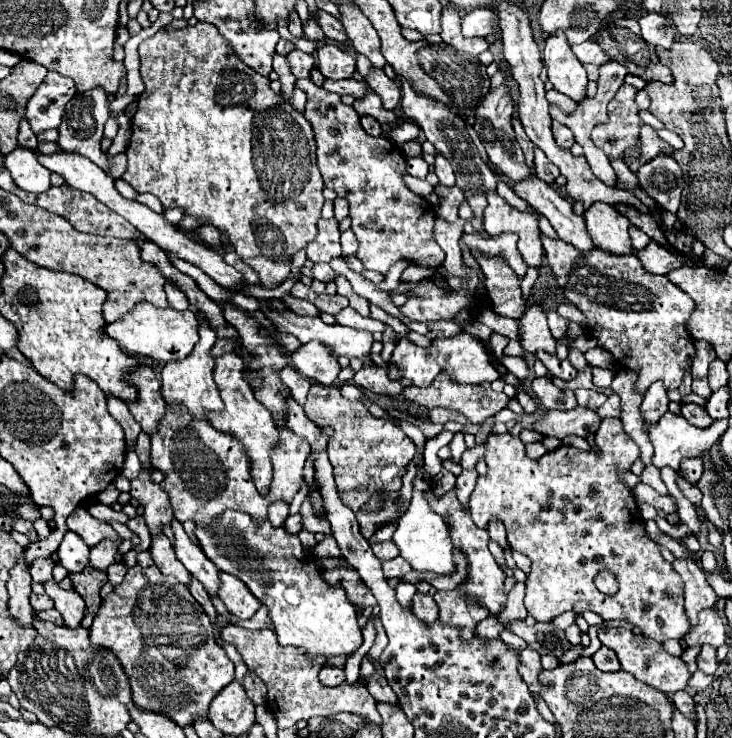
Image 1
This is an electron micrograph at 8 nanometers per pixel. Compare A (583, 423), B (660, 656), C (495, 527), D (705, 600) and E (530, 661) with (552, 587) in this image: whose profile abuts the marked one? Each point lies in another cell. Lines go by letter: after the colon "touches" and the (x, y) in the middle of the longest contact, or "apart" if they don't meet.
A: touches (598, 427)
B: touches (651, 638)
C: touches (503, 527)
D: touches (682, 594)
E: apart

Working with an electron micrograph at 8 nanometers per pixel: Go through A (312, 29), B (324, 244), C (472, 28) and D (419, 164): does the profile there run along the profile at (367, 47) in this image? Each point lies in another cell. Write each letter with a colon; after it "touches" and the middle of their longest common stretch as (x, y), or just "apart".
A: apart
B: apart
C: apart
D: apart

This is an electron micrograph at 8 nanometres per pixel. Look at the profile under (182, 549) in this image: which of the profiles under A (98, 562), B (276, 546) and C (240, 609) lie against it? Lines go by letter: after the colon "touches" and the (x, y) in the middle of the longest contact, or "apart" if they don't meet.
A: apart
B: touches (209, 558)
C: touches (220, 584)

